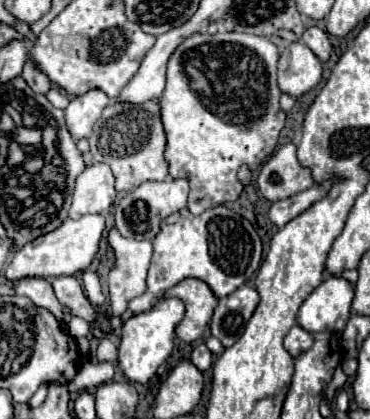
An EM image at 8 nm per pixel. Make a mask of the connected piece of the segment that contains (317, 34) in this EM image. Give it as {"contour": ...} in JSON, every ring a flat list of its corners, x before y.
{"contour":[[311,26,311,28,307,28,307,30,303,32,301,38,303,38,303,42,315,52,315,56,317,56,319,60,323,60,323,62,329,60,333,48,331,48,331,42,329,42,325,30,321,30,321,28,317,28,317,26]]}

